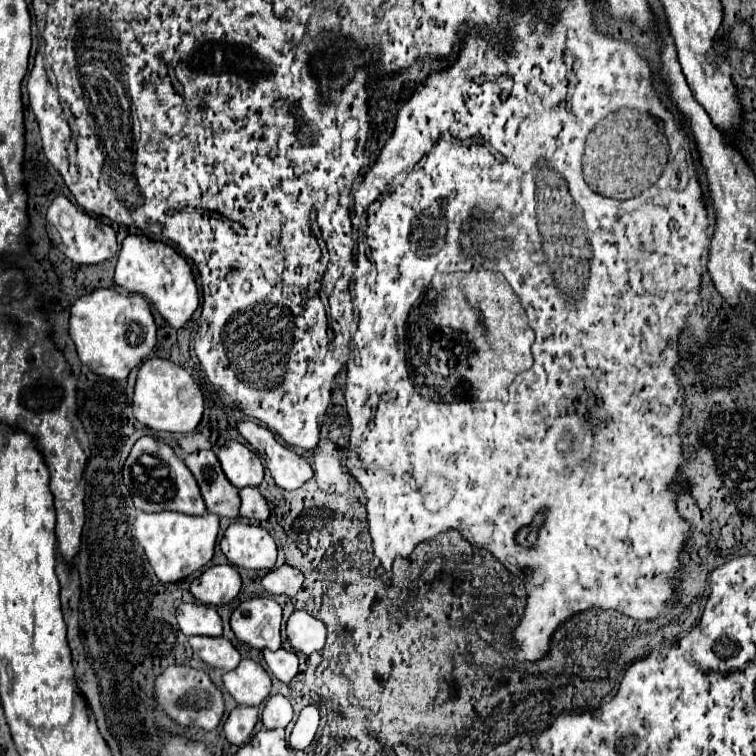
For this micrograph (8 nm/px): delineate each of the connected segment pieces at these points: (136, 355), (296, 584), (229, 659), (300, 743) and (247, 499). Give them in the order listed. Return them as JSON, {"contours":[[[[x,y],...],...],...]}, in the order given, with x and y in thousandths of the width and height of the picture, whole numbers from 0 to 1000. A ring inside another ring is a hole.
{"contours":[[[[126,382],[94,403],[91,443],[102,459],[104,475],[123,493],[160,504],[205,459],[205,425],[194,398],[187,390],[157,390],[149,382]],[[168,422],[168,435],[165,435]],[[168,438],[168,451],[165,451]]],[[[372,747],[369,753],[356,755],[348,766],[345,774],[353,784],[361,787],[380,787],[380,790],[390,790],[390,784],[398,779],[401,774],[401,758],[385,747]]],[[[250,843],[250,853],[269,872],[269,877],[284,885],[306,888],[319,874],[316,861],[298,843]]],[[[409,933],[398,940],[385,975],[382,975],[382,985],[385,991],[403,991],[411,985],[411,980],[417,978],[417,967],[422,959],[422,938],[417,933]]],[[[324,644],[316,649],[319,657],[319,684],[348,689],[356,684],[356,671],[351,657],[343,652],[340,644]]]]}

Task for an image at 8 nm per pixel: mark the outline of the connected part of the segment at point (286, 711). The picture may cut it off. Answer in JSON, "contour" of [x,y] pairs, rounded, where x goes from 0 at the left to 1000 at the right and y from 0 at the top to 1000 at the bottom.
{"contour":[[[358,919],[351,930],[351,938],[348,938],[348,959],[353,964],[364,964],[364,962],[380,962],[380,956],[385,954],[388,948],[388,935],[382,930],[380,922],[374,919]]]}

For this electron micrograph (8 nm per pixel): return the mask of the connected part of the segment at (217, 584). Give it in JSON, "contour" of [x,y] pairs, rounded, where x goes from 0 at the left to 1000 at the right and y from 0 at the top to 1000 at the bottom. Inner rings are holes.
{"contour":[[[282,747],[255,766],[250,779],[271,800],[298,800],[316,787],[319,763],[308,747]]]}

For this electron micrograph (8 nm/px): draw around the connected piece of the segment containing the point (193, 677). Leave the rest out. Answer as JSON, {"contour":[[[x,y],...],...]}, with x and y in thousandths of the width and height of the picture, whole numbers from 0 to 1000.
{"contour":[[[226,880],[221,882],[208,898],[205,898],[205,927],[218,940],[221,948],[226,948],[231,956],[242,962],[266,962],[271,967],[279,967],[290,959],[295,948],[295,922],[292,914],[279,903],[274,890],[261,888],[250,880]]]}

